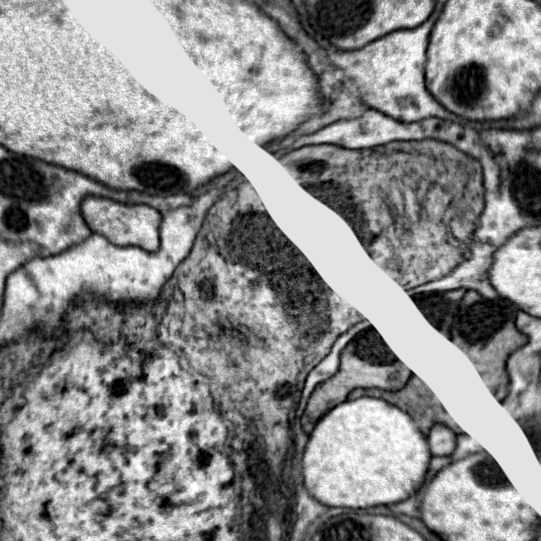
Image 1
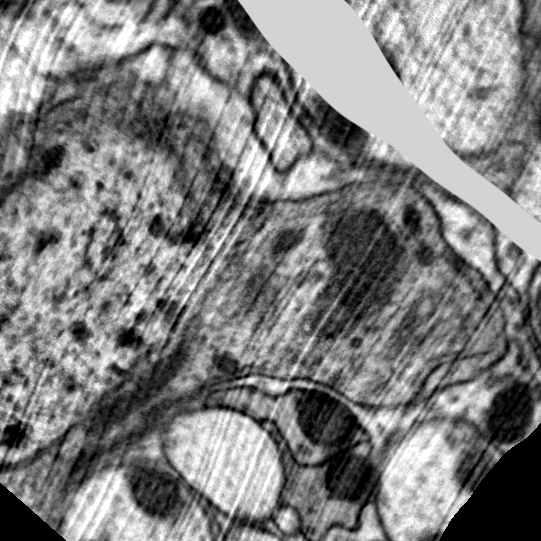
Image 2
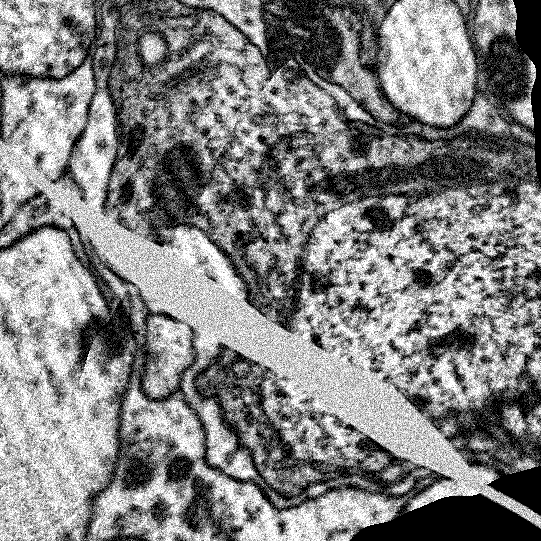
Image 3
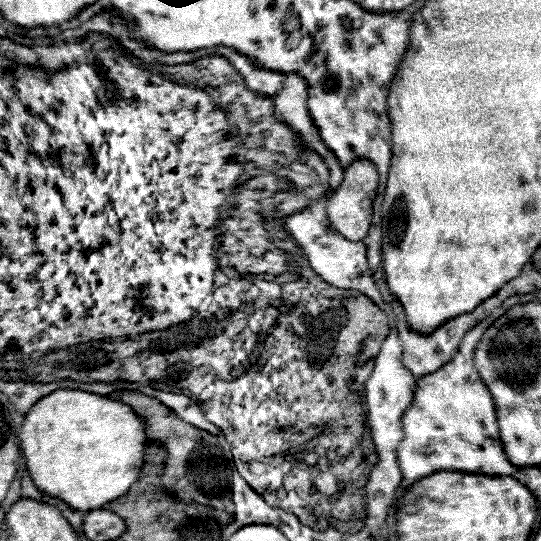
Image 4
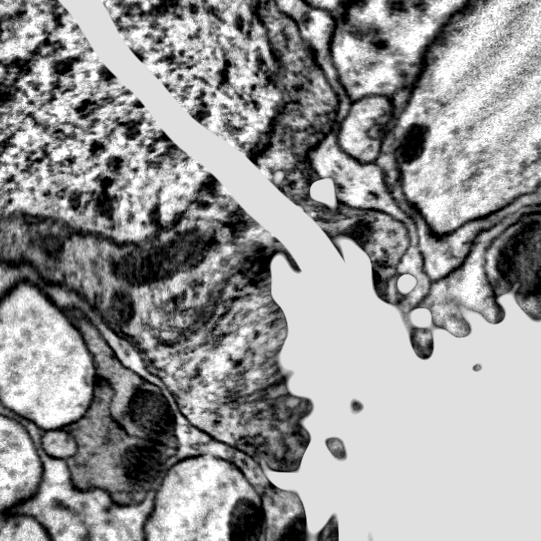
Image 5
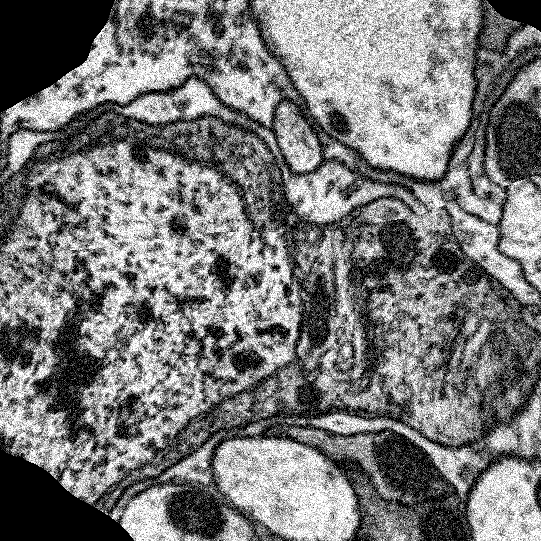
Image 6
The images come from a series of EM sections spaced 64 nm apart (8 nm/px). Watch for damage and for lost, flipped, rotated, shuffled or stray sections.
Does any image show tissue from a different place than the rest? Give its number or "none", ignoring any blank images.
none

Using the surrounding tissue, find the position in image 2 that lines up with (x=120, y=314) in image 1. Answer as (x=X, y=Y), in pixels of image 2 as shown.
(x=206, y=180)

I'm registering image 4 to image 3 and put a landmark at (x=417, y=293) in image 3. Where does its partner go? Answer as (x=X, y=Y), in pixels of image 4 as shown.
(x=108, y=224)

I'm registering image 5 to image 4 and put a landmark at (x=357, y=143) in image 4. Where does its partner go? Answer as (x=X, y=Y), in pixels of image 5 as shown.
(x=370, y=83)

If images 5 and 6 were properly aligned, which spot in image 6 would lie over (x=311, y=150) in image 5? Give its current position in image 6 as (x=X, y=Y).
(x=282, y=205)

